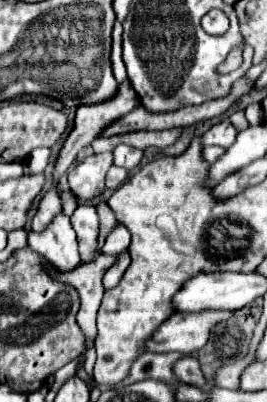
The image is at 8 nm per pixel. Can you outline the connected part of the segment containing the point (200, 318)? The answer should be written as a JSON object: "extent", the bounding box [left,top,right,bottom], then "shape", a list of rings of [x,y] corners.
{"extent":[146,310,236,352],"shape":[[[202,310],[196,314],[176,312],[156,330],[156,334],[146,342],[146,348],[148,352],[198,352],[208,342],[212,328],[234,314],[236,310]]]}

